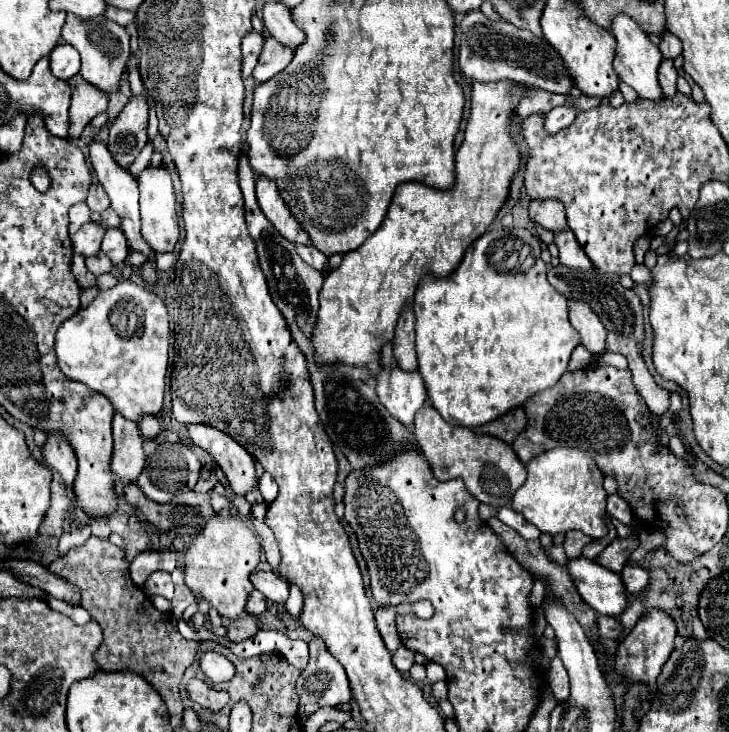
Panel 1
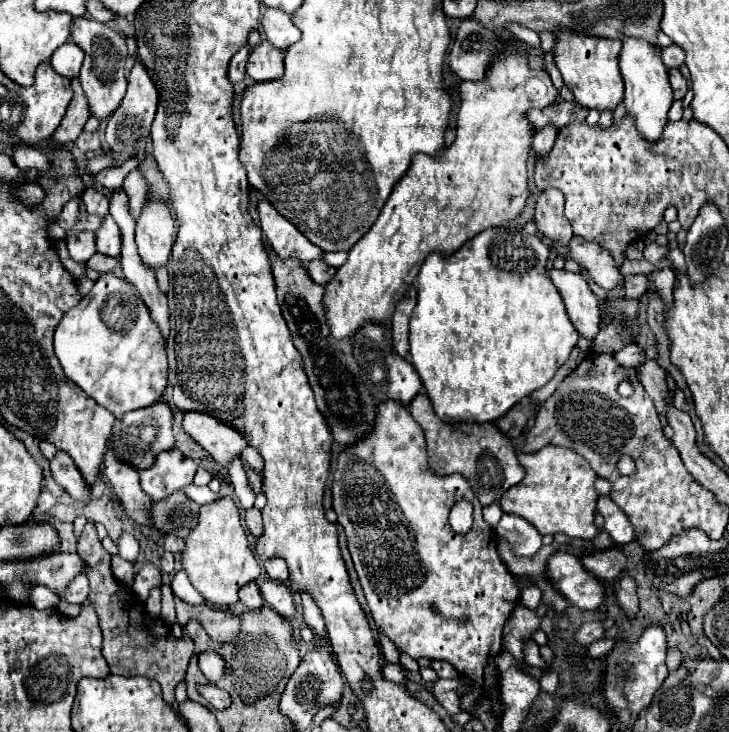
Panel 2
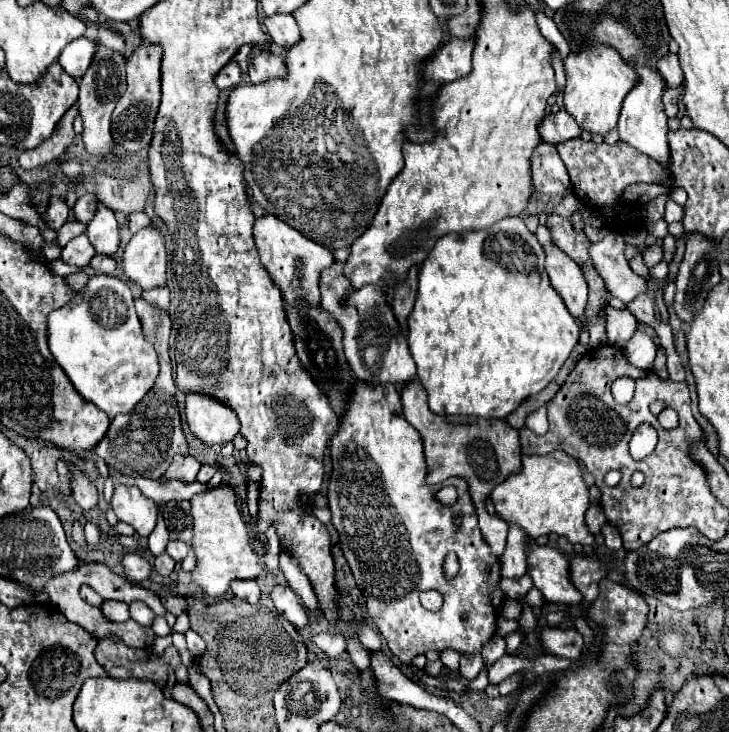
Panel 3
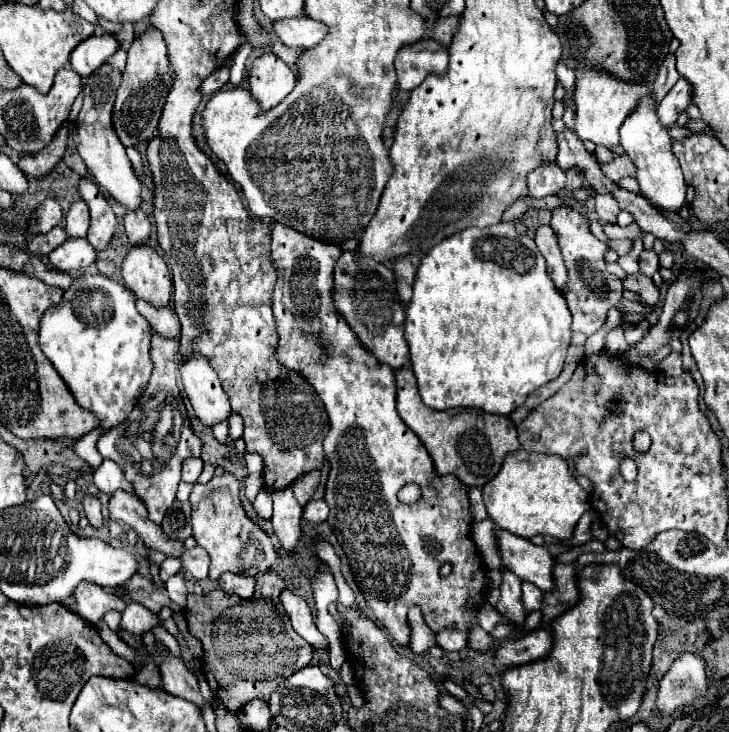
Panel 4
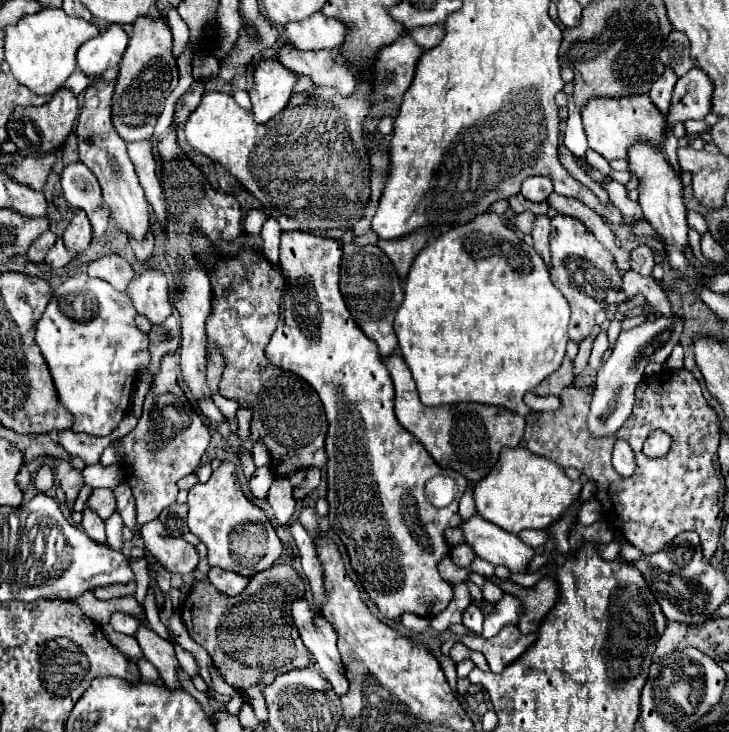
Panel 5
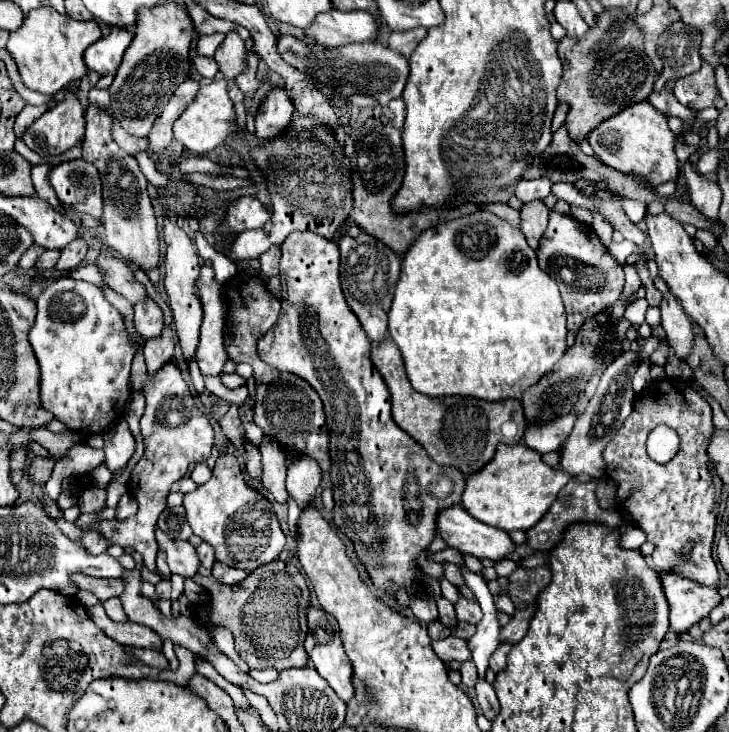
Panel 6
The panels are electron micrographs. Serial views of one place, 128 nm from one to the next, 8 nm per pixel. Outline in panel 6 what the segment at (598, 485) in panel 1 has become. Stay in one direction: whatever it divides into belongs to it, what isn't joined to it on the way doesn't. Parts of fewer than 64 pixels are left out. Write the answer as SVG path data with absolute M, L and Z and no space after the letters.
M500 444L496 456L486 464L478 476L466 480L466 490L462 496L462 506L480 522L496 526L500 530L530 530L540 518L550 510L558 492L572 480L572 474L550 468L540 452L528 448L526 444Z

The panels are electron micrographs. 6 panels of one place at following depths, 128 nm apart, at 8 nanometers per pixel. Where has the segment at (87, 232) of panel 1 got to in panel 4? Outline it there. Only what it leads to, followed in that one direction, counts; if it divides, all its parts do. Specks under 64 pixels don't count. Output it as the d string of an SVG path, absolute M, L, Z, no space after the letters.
M74 238L74 240L66 240L54 252L50 252L48 258L56 270L72 272L72 270L84 270L90 264L94 264L96 250L90 246L86 238Z

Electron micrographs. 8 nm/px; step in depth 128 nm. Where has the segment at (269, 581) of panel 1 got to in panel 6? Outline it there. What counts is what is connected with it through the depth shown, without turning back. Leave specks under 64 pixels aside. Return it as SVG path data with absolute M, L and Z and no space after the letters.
M308 606L306 620L308 620L308 634L306 634L306 640L304 640L304 648L306 648L308 656L312 658L318 674L334 688L338 698L348 702L354 696L352 664L348 664L348 658L344 656L344 648L342 648L342 640L340 640L336 620L332 616L328 616L328 612L324 612L320 608L314 608L314 606Z

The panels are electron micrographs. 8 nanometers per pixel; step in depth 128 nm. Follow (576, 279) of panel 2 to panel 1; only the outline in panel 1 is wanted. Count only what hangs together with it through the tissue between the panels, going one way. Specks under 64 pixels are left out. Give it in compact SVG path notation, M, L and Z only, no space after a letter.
M570 302L570 322L582 336L582 346L594 354L600 356L606 352L606 328L600 322L600 318L588 308L588 304L572 304Z

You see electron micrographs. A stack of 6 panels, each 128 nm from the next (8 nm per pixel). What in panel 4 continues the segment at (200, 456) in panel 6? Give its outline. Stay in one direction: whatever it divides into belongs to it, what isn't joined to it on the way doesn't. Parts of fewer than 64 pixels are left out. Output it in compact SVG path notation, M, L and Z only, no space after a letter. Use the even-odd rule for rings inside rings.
M152 328L150 358L154 362L154 372L146 392L140 396L136 408L130 412L124 424L104 430L100 434L98 452L104 458L114 460L122 468L126 480L132 482L134 486L134 494L144 500L150 520L162 524L168 506L176 500L176 488L180 482L180 464L186 458L200 456L202 442L190 428L190 420L186 416L180 390L176 386L178 362L180 362L178 340L160 336ZM180 416L182 416L182 428L180 432L174 432L174 420Z

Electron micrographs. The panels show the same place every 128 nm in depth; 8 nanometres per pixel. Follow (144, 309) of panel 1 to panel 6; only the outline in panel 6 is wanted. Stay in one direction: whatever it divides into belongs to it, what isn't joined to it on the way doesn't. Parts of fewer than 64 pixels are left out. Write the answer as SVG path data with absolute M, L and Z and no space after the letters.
M64 276L64 278L56 280L56 282L52 282L42 292L42 296L36 300L36 304L38 304L38 316L36 316L36 322L34 322L32 330L30 330L30 344L32 344L34 352L36 352L38 362L40 362L40 400L42 400L42 406L48 412L52 412L56 420L64 422L74 432L104 432L112 422L122 418L126 402L128 402L128 398L132 394L132 390L130 390L130 364L132 364L132 358L134 358L134 346L130 342L130 334L124 328L122 314L104 298L102 288L98 284L90 284L90 282L84 282L84 280L74 280L70 276Z

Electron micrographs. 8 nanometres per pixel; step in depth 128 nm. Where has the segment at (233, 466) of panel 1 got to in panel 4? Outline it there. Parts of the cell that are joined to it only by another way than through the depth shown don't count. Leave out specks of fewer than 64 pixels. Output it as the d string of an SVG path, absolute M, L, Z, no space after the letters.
M202 356L184 362L180 366L180 374L194 414L204 426L212 428L214 424L230 418L232 410L228 394L224 392L216 372Z

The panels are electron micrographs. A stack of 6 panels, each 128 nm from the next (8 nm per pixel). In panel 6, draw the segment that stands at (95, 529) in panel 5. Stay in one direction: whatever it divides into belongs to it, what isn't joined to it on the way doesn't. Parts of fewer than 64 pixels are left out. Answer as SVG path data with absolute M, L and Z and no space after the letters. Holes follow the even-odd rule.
M126 493L121 497L120 502L118 503L115 518L123 520L127 517L133 516L137 511L138 503L134 500L134 497L131 494ZM84 528L82 530L82 544L84 544L84 548L88 548L88 552L92 552L92 554L102 554L102 552L106 552L110 546L112 546L112 542L110 540L106 540L98 530L94 530L94 528Z

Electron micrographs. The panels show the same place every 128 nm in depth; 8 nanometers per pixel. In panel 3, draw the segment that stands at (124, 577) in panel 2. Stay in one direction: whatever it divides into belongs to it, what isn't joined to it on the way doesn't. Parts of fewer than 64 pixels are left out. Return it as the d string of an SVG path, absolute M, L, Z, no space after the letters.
M87 522L84 525L84 534L89 546L95 550L100 546L100 529L95 524Z

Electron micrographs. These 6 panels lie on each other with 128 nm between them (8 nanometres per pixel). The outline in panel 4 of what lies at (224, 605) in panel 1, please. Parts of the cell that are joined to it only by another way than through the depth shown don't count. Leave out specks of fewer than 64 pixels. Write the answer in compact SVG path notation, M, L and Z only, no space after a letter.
M226 474L214 476L208 484L196 484L192 494L192 530L198 546L210 556L210 580L218 582L224 572L240 576L260 576L276 560L270 538L246 516L238 492L226 486Z

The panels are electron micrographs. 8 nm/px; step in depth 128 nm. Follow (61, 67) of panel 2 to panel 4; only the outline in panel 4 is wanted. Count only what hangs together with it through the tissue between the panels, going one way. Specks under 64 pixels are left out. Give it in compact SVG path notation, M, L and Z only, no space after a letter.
M108 32L94 34L72 50L70 68L76 74L80 74L82 78L86 78L86 76L90 76L92 70L100 68L100 64L104 64L108 60L108 56L112 56L118 50L118 46L120 46L120 42L112 34L108 34Z

